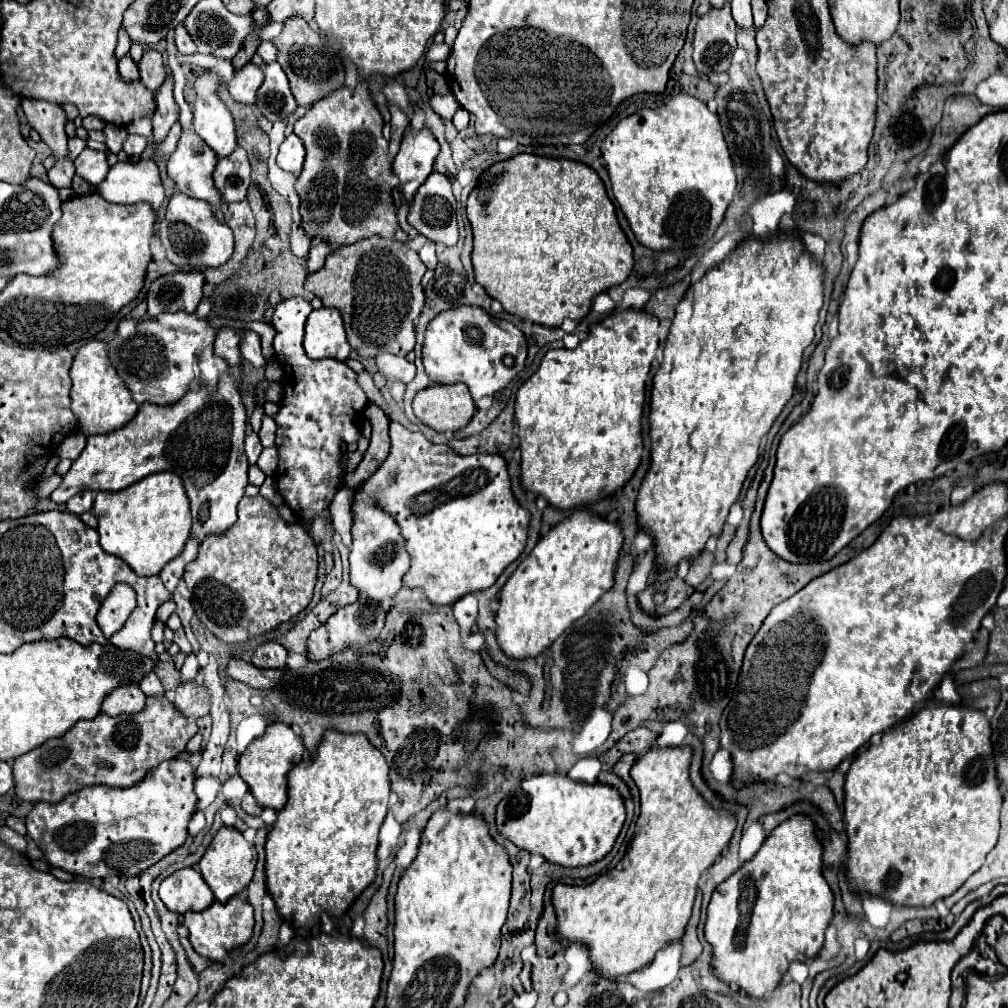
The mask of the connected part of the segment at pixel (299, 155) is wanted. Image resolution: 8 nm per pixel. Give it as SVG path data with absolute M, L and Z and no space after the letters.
M292 133L286 137L286 141L280 145L280 153L278 153L278 167L284 171L290 171L294 175L300 175L300 169L304 165L304 157L306 157L306 149L302 145L302 141Z

